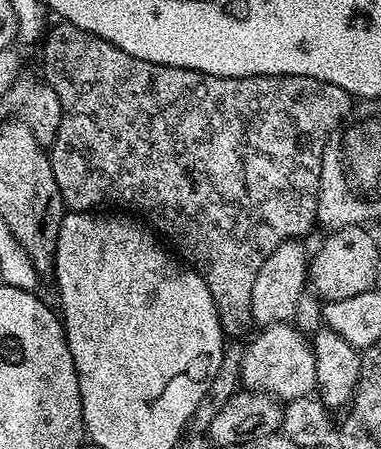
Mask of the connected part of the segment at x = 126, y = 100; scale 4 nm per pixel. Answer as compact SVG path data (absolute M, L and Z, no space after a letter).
M59 21L57 25L51 25L44 35L44 41L41 43L43 46L40 70L42 74L46 73L45 85L52 87L62 105L60 128L48 147L48 153L52 164L52 176L56 176L56 184L60 184L63 203L74 212L102 208L105 207L102 206L105 202L115 202L118 205L115 207L125 208L130 212L143 210L150 217L149 225L173 247L177 257L191 270L195 270L204 280L204 284L208 284L208 292L212 292L212 300L220 316L223 335L230 340L245 339L256 326L252 316L252 287L256 276L260 273L260 268L264 268L264 260L268 260L268 256L272 256L272 252L276 252L280 244L305 239L307 237L305 234L310 229L315 229L318 221L322 153L327 140L330 139L330 133L341 126L346 115L350 113L352 95L344 92L344 88L336 84L328 84L324 80L312 80L308 76L261 74L247 78L221 78L199 70L156 64L148 60L140 60L136 56L128 56L128 52L116 48L108 40L79 26L73 26L70 22Z

